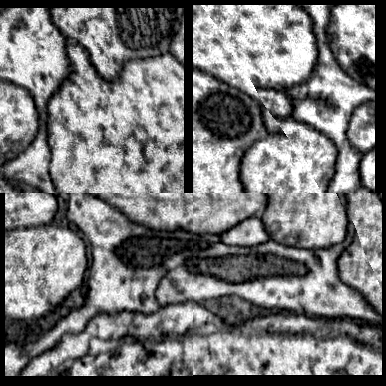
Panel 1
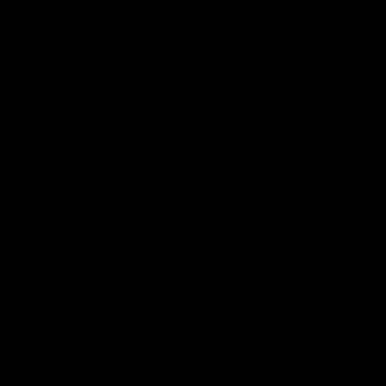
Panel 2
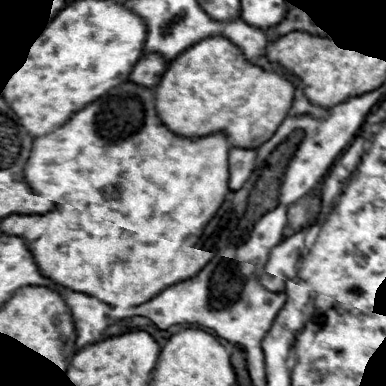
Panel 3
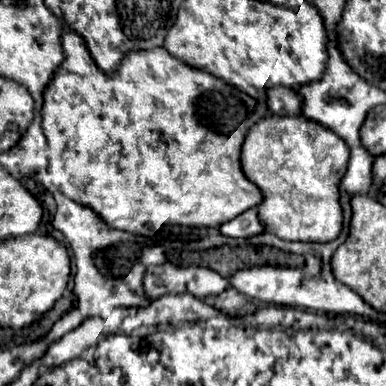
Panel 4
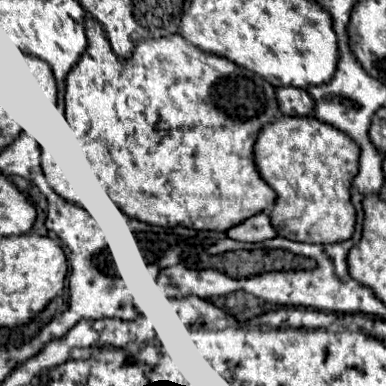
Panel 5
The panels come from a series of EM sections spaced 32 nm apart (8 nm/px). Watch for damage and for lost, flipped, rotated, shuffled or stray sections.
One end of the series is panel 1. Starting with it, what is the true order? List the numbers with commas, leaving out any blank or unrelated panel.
1, 5, 3, 4

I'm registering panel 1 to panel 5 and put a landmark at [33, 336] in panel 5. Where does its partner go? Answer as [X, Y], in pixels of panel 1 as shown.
[50, 329]

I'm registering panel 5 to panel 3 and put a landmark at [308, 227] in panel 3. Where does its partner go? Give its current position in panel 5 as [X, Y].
[231, 316]

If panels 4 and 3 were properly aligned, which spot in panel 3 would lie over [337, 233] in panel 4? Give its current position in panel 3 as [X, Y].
[289, 88]

